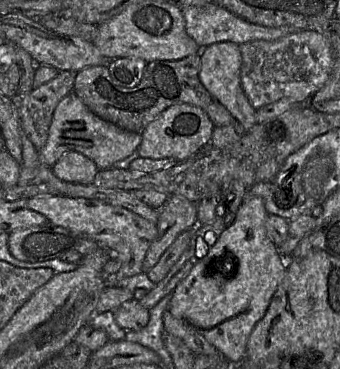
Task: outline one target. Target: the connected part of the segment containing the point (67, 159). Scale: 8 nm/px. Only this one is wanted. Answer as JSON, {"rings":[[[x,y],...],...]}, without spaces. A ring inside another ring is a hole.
{"rings":[[[77,152],[65,153],[51,170],[61,181],[81,185],[92,184],[99,171],[91,159]]]}

